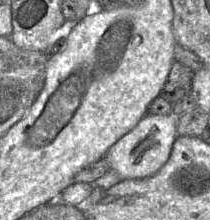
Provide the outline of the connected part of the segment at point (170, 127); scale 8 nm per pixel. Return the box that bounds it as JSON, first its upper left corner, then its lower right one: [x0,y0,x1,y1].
[104,113,177,179]

